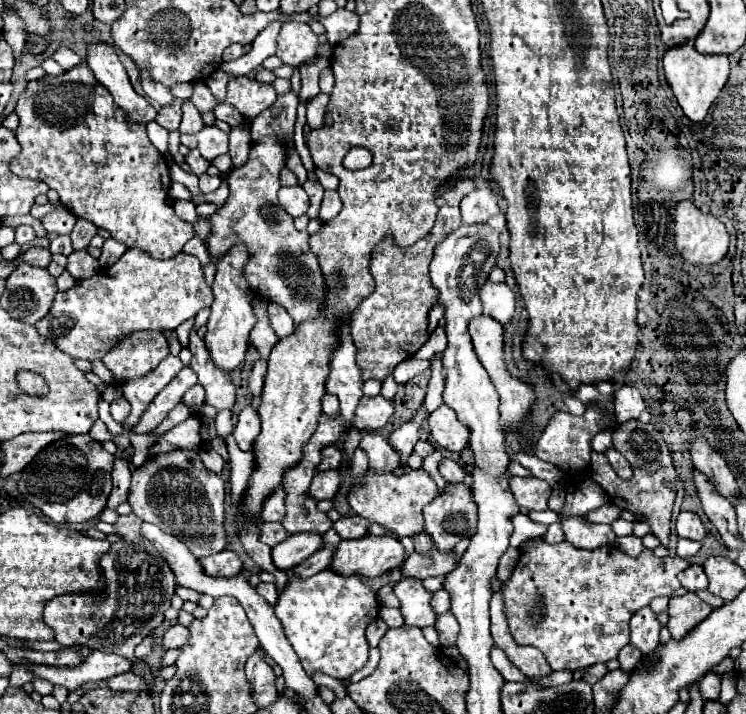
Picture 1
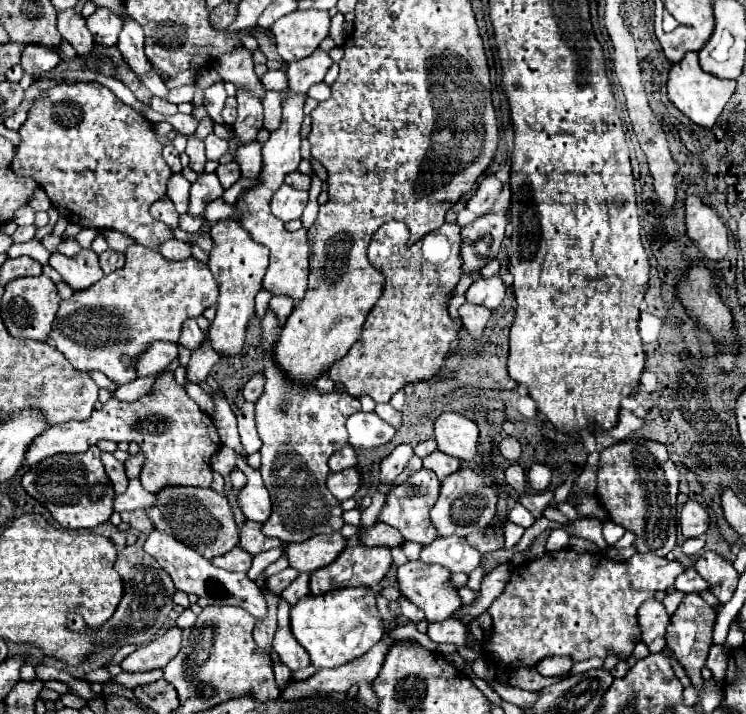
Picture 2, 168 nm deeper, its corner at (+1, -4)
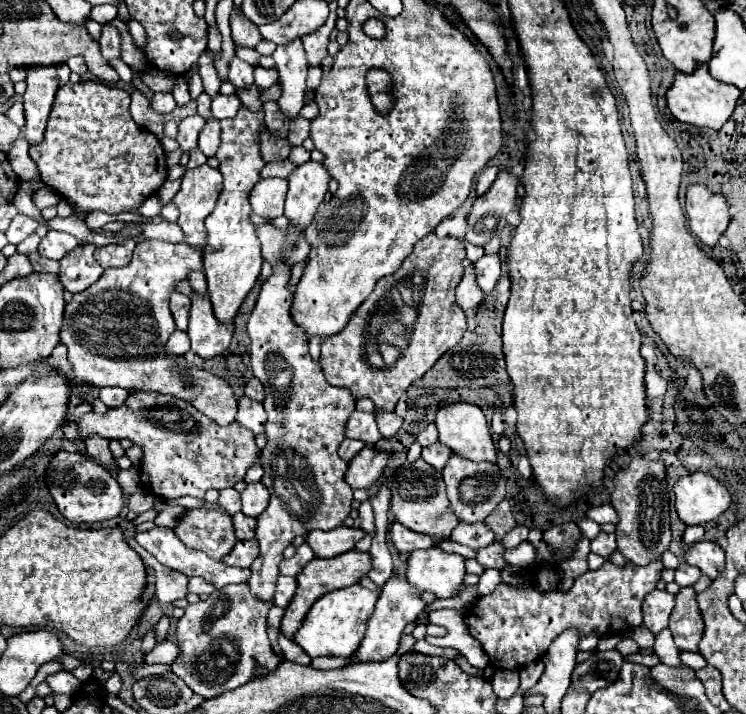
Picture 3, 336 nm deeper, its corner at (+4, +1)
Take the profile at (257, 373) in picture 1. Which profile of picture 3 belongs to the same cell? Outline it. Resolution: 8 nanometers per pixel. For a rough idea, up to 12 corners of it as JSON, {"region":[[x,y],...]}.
{"region":[[256,377],[246,383],[246,395],[264,399],[262,383]]}

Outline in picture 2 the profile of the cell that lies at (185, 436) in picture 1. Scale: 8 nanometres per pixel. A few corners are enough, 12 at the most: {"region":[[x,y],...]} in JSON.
{"region":[[165,372],[153,394],[109,398],[55,424],[27,466],[99,440],[137,442],[141,484],[209,488],[211,416]]}

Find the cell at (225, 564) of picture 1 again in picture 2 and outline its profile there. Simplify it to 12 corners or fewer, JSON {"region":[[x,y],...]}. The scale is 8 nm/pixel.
{"region":[[235,546],[211,560],[231,572],[247,572],[253,556]]}

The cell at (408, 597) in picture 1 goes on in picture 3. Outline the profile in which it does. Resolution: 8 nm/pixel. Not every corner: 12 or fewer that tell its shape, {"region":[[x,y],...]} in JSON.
{"region":[[434,547],[410,553],[406,581],[454,597],[464,557]]}

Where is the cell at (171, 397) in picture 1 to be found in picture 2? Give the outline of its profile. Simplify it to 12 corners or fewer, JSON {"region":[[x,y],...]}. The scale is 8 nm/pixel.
{"region":[[207,334],[191,354],[191,382],[205,380],[221,354],[213,350]]}

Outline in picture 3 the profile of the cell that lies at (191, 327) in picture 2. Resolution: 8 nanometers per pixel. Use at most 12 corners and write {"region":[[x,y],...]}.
{"region":[[172,293],[170,309],[180,331],[188,331],[192,301]]}

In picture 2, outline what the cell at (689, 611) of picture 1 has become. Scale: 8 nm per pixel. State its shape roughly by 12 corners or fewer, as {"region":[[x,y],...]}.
{"region":[[685,594],[667,626],[667,646],[703,684],[715,610]]}

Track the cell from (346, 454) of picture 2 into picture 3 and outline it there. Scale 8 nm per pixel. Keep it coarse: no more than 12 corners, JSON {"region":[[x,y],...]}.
{"region":[[344,439],[338,455],[350,461],[364,449],[362,441]]}

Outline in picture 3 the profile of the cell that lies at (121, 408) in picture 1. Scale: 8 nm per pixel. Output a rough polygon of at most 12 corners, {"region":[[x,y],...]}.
{"region":[[176,329],[166,343],[172,355],[190,349],[188,333]]}

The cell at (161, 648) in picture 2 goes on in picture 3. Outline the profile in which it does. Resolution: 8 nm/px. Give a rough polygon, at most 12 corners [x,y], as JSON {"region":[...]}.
{"region":[[164,639],[144,663],[172,663],[178,655],[176,645]]}

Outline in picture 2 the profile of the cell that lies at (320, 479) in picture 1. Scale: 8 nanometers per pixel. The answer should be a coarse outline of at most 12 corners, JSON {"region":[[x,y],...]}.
{"region":[[357,468],[333,472],[327,488],[337,500],[353,498],[361,488]]}

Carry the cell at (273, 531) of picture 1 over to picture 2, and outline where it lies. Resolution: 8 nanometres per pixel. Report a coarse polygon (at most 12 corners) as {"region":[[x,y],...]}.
{"region":[[247,520],[239,530],[239,546],[249,554],[281,546],[263,538],[261,524]]}

